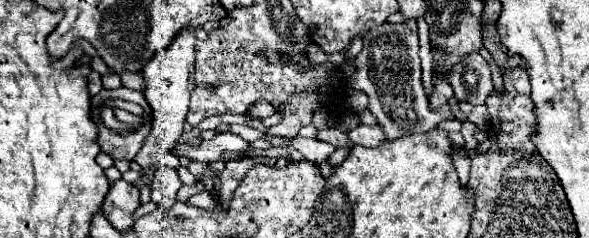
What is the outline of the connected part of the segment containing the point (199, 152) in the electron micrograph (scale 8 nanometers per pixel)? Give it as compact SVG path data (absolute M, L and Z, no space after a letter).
M223 132L217 134L215 138L201 142L199 146L189 146L189 144L177 144L175 146L175 154L179 156L187 156L191 160L197 162L233 162L233 160L243 160L243 152L245 148L249 148L249 142L245 142L241 136L231 134L231 132Z

